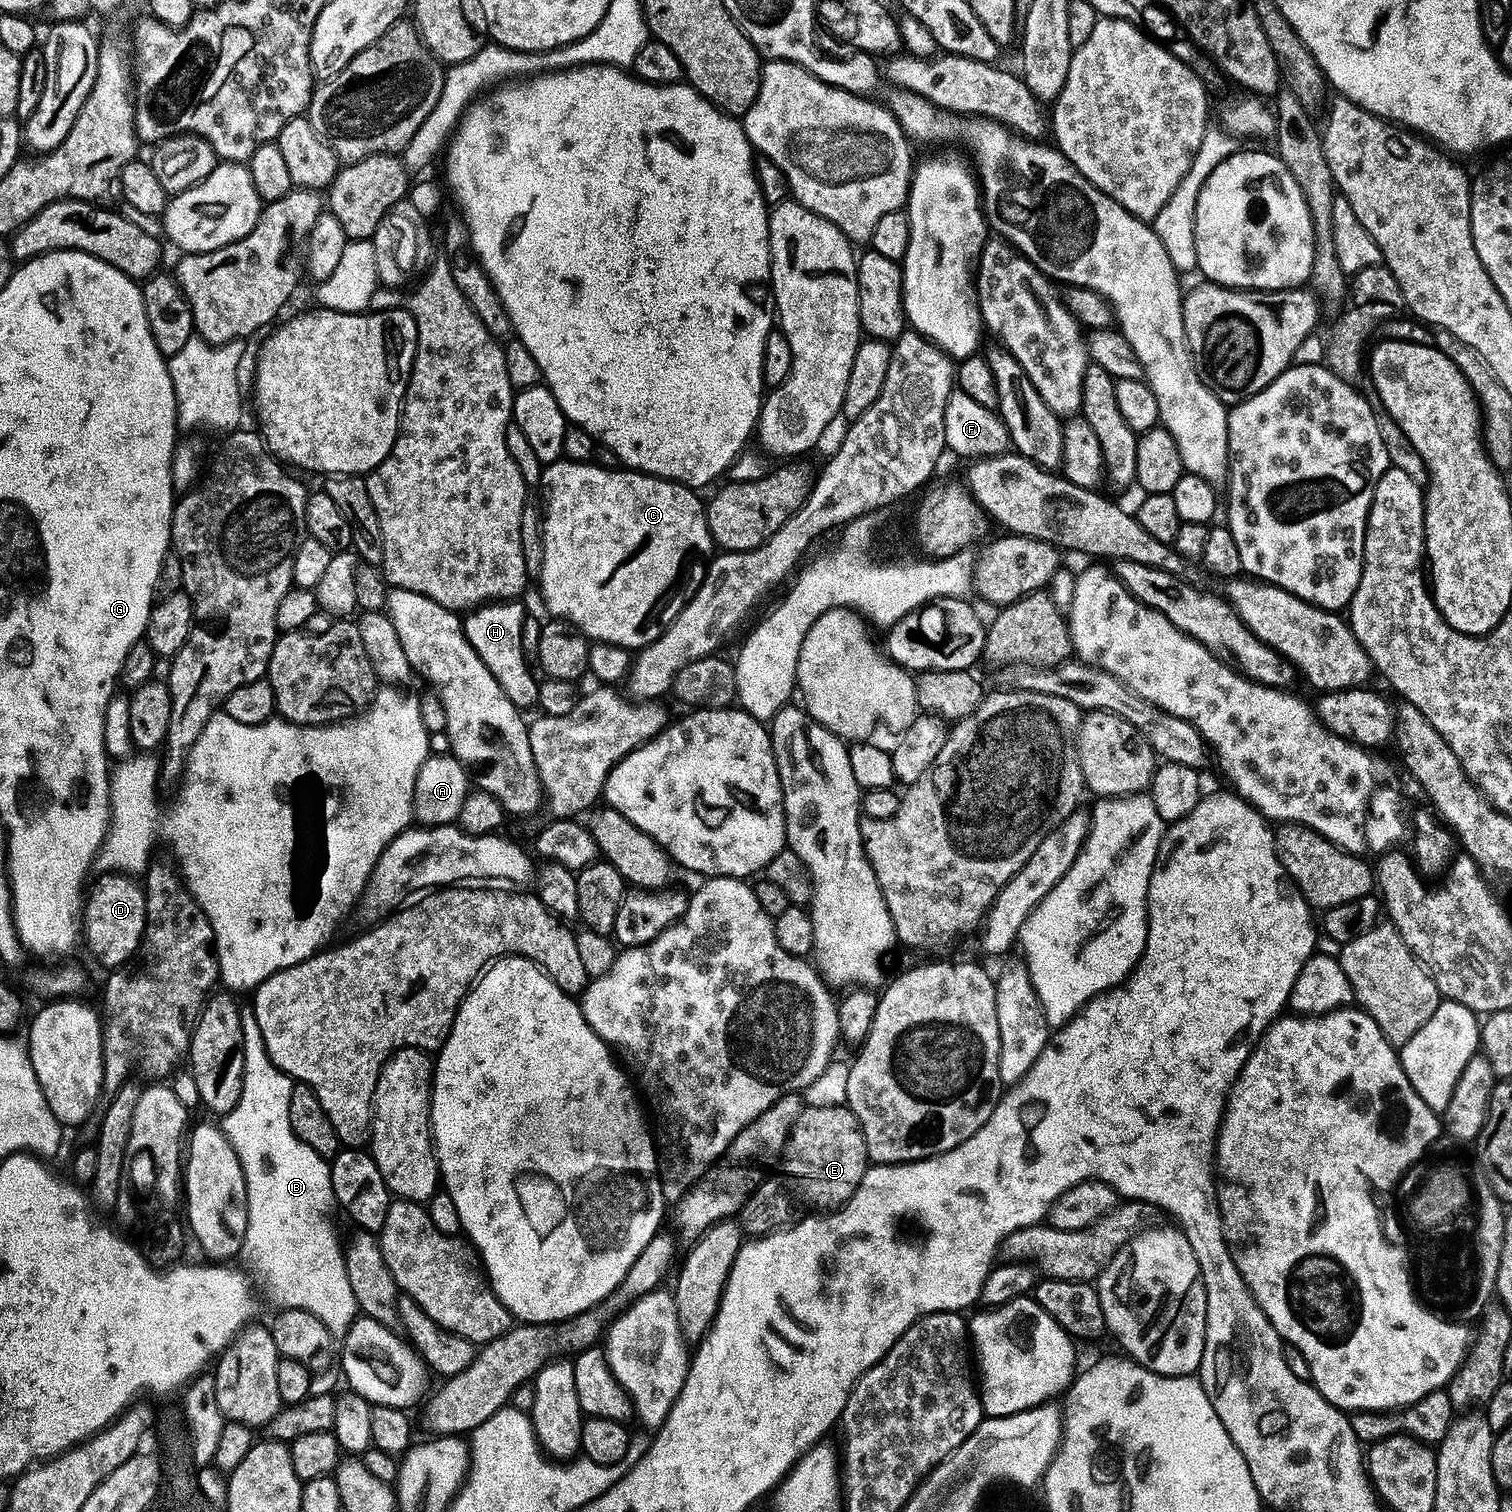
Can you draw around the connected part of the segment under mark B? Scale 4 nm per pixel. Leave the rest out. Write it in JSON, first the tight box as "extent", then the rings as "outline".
{"extent":[220,1079,360,1338],"outline":[[[290,1079],[286,1084],[243,1084],[243,1094],[238,1106],[220,1124],[221,1132],[227,1137],[228,1141],[234,1146],[235,1153],[238,1154],[239,1161],[242,1162],[243,1173],[246,1174],[247,1184],[247,1236],[244,1248],[241,1252],[242,1260],[250,1266],[254,1272],[253,1277],[257,1285],[262,1286],[262,1290],[267,1294],[271,1304],[276,1310],[302,1310],[307,1311],[316,1318],[320,1319],[331,1337],[342,1338],[347,1335],[352,1328],[360,1311],[357,1306],[357,1298],[354,1297],[354,1290],[351,1289],[349,1274],[346,1273],[344,1253],[342,1244],[334,1232],[330,1214],[335,1213],[337,1203],[336,1195],[333,1190],[333,1176],[331,1163],[317,1154],[312,1147],[307,1146],[294,1134],[293,1124],[290,1122],[290,1102],[293,1100],[293,1090],[296,1087],[295,1081]]]}

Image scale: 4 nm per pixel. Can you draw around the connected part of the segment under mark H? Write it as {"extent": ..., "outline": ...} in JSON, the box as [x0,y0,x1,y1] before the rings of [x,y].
{"extent":[463,602,540,710],"outline":[[[492,602],[487,606],[477,607],[463,621],[464,636],[470,646],[494,674],[510,702],[521,710],[532,707],[535,709],[539,705],[540,690],[538,679],[536,680],[537,673],[534,668],[532,673],[532,668],[528,665],[529,653],[525,652],[522,646],[522,626],[525,619],[526,613],[520,602]]]}

